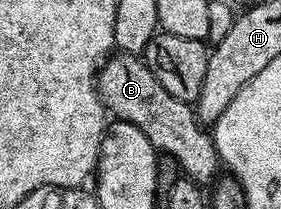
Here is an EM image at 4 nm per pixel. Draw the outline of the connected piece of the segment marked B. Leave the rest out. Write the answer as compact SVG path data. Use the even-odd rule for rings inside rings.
M129 52L112 55L99 69L97 83L104 109L114 119L137 126L156 150L174 158L178 171L186 179L207 186L220 175L221 161L212 133L199 123L194 107L173 98L173 94L157 82L149 66L138 55Z

